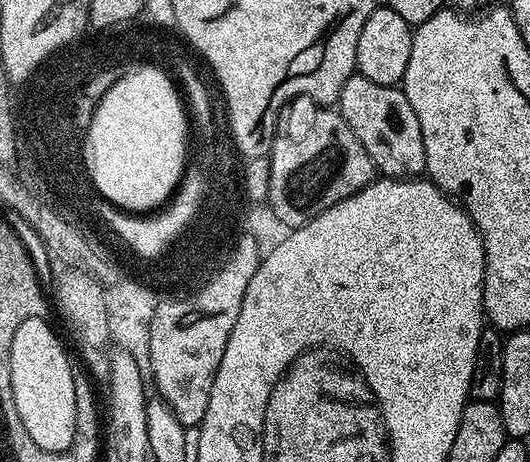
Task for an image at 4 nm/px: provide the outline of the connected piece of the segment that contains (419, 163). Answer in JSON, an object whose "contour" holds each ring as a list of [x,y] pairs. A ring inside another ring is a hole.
{"contour":[[[352,74],[341,90],[337,111],[349,130],[353,130],[357,142],[365,146],[365,154],[369,154],[374,162],[376,173],[393,180],[410,180],[426,173],[427,159],[421,126],[402,87],[394,84],[381,86],[381,82],[369,82],[369,78]]]}

